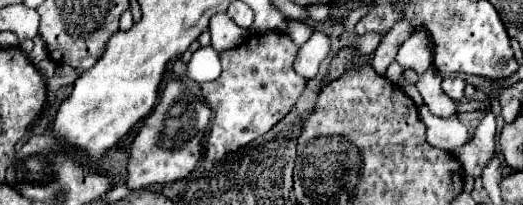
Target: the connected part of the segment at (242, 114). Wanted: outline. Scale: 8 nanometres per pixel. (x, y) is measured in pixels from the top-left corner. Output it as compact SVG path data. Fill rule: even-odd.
M256 32L238 48L220 52L222 74L212 82L200 84L202 96L216 118L214 120L216 124L212 126L212 130L208 132L206 142L204 142L204 158L206 160L222 160L226 154L238 152L252 140L256 140L256 138L264 136L268 130L272 130L272 126L276 126L276 122L280 122L292 110L292 106L296 104L296 100L300 98L300 94L306 88L306 78L296 74L292 68L296 52L298 52L298 46L284 32Z

